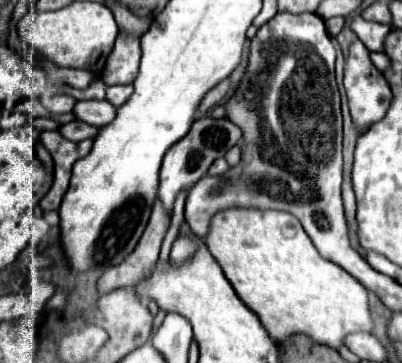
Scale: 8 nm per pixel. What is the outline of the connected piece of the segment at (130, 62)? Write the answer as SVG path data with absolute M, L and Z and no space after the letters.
M119 36L115 40L115 48L107 58L107 66L103 70L103 82L109 84L131 84L139 70L141 48L139 40Z

